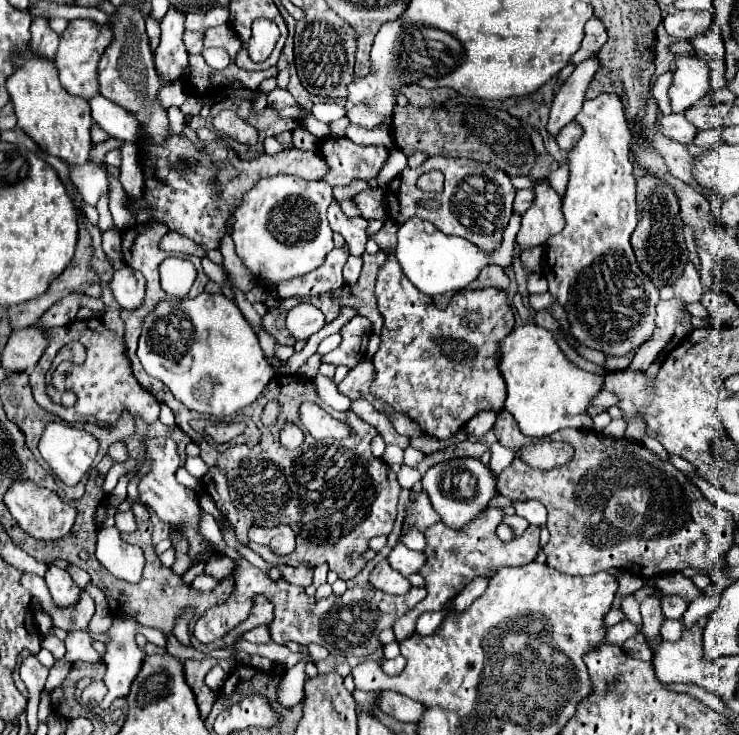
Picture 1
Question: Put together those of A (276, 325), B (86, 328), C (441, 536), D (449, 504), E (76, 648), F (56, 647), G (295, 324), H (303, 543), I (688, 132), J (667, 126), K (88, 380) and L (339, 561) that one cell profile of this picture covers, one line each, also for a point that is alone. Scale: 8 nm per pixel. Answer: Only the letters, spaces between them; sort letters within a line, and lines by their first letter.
A
B K
C
D
E
F
G
H L
I J

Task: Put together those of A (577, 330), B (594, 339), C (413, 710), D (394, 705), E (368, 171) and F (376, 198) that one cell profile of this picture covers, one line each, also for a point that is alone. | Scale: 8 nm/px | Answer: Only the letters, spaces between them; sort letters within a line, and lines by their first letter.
A B
C D
E
F

